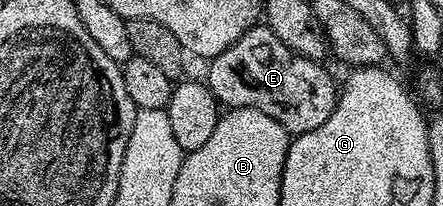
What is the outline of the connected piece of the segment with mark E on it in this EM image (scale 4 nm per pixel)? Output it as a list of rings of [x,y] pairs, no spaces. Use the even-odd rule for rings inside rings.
[[[264,24],[255,25],[243,32],[243,36],[239,36],[231,48],[219,52],[219,56],[212,58],[208,66],[208,88],[222,107],[255,108],[259,112],[267,112],[271,120],[279,120],[279,124],[283,124],[283,128],[293,136],[319,128],[323,120],[333,116],[333,110],[337,106],[339,86],[338,83],[333,83],[333,78],[324,70],[324,65],[307,56],[299,56],[287,48],[287,44],[283,44],[283,40],[279,40],[279,36],[275,36],[275,32],[271,32],[271,28]]]

